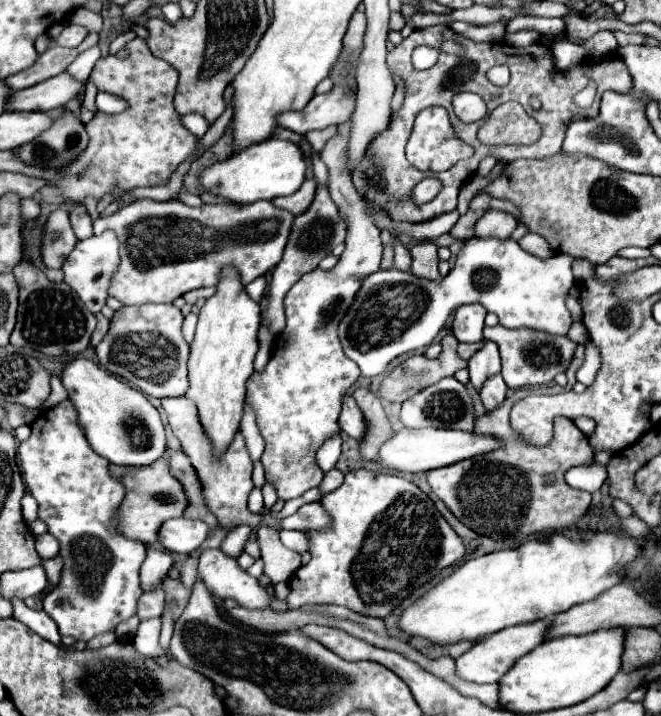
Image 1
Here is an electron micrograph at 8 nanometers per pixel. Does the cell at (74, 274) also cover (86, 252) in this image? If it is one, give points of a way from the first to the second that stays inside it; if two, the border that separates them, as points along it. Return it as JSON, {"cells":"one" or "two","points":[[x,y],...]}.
{"cells":"one","points":[[84,263]]}

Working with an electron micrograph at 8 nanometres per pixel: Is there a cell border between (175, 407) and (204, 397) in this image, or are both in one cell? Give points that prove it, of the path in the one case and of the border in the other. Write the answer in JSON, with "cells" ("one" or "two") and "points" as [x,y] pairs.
{"cells":"two","points":[[185,395],[189,400],[191,400],[192,403],[195,403],[199,424],[201,424],[202,431],[207,435],[207,438],[210,440],[212,453]]}

